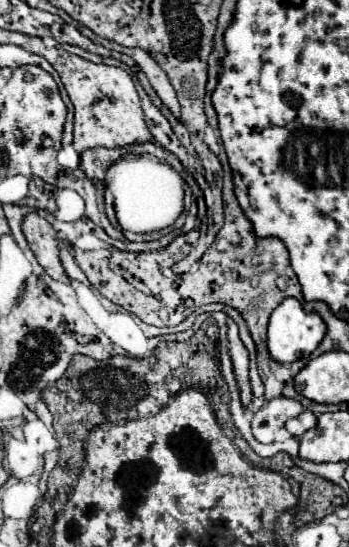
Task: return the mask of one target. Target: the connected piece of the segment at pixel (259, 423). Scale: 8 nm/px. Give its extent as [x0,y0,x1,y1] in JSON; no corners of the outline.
[251,397,305,443]

